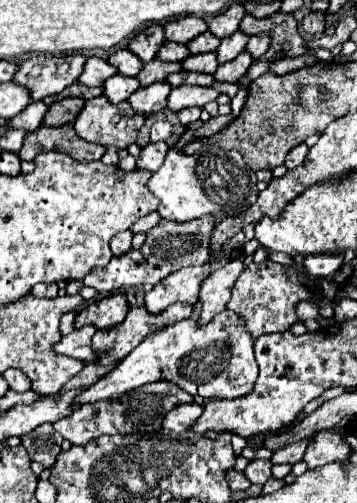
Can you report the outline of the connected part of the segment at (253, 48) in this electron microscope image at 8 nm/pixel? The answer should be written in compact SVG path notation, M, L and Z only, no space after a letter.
M256 34L256 36L250 36L250 42L246 46L246 52L252 54L252 58L260 58L270 46L270 36L268 34Z

